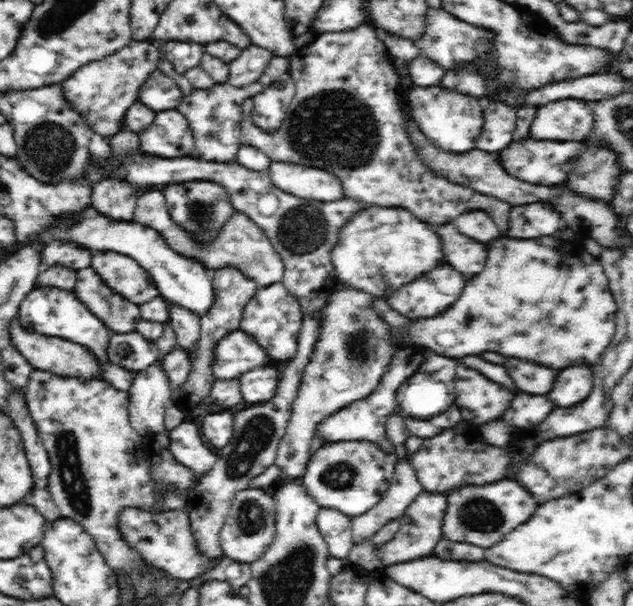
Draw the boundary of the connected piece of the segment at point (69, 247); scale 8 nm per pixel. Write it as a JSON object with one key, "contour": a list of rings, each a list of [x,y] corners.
{"contour":[[[50,240],[45,243],[41,251],[40,270],[44,272],[54,265],[66,265],[76,271],[88,268],[91,265],[94,252],[96,251],[74,242]]]}

